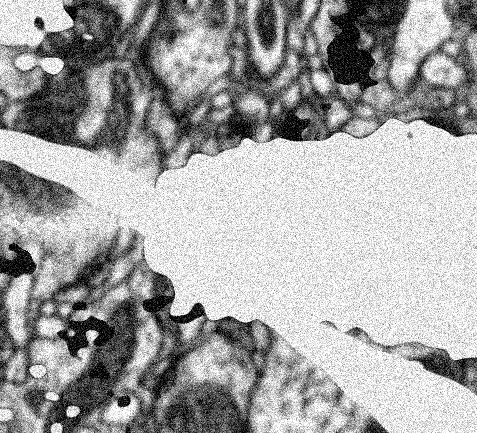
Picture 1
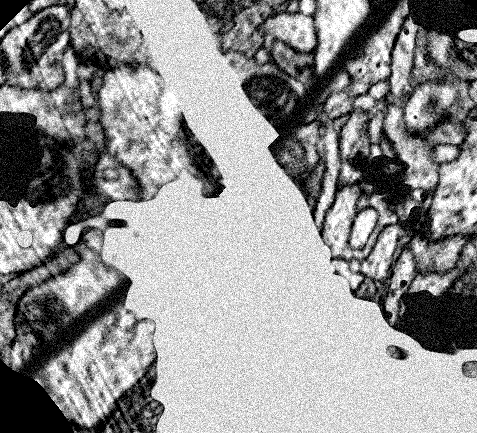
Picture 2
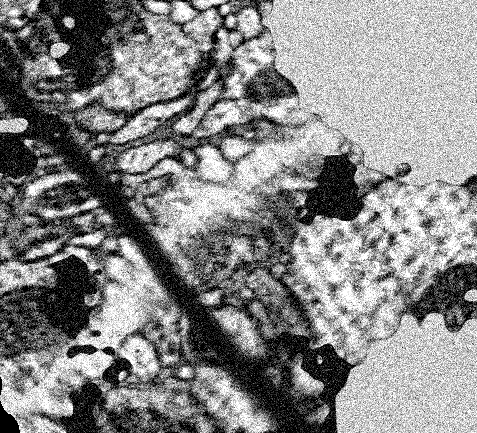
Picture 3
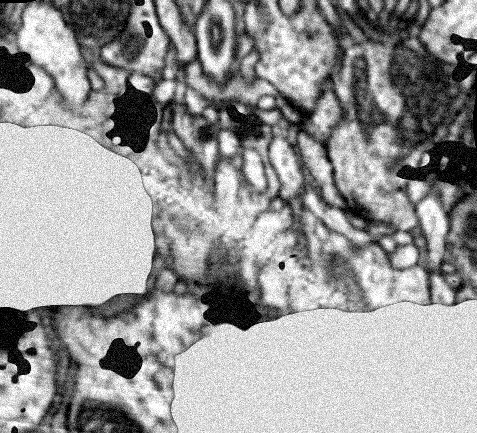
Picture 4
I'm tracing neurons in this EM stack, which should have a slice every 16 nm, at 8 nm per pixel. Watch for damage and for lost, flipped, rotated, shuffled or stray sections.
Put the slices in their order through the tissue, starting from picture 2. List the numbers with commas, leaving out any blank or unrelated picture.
2, 4, 1, 3

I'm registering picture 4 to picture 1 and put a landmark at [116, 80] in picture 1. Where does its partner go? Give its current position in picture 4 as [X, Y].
[362, 63]

